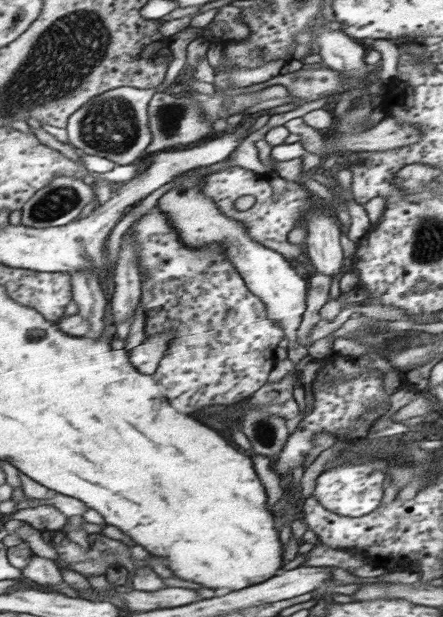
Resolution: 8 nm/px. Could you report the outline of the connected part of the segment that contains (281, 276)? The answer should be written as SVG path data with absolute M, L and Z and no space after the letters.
M223 160L215 165L187 171L188 175L185 178L183 178L184 173L175 177L173 180L177 182L178 186L172 187L164 193L158 199L157 205L170 218L174 227L179 230L179 237L182 238L182 241L191 248L203 248L205 244L223 244L223 248L227 250L227 260L241 274L246 289L255 297L259 297L259 301L264 304L267 319L271 319L275 325L279 325L285 331L285 338L288 340L285 347L287 359L295 367L303 357L308 355L307 349L303 345L297 345L295 343L296 337L293 337L297 325L302 321L303 311L305 311L305 279L301 279L291 269L287 258L277 250L257 245L257 241L250 237L250 233L241 222L227 218L219 209L219 205L203 193L202 185L209 175L209 173L203 172L203 169L220 172L227 166L228 161Z

